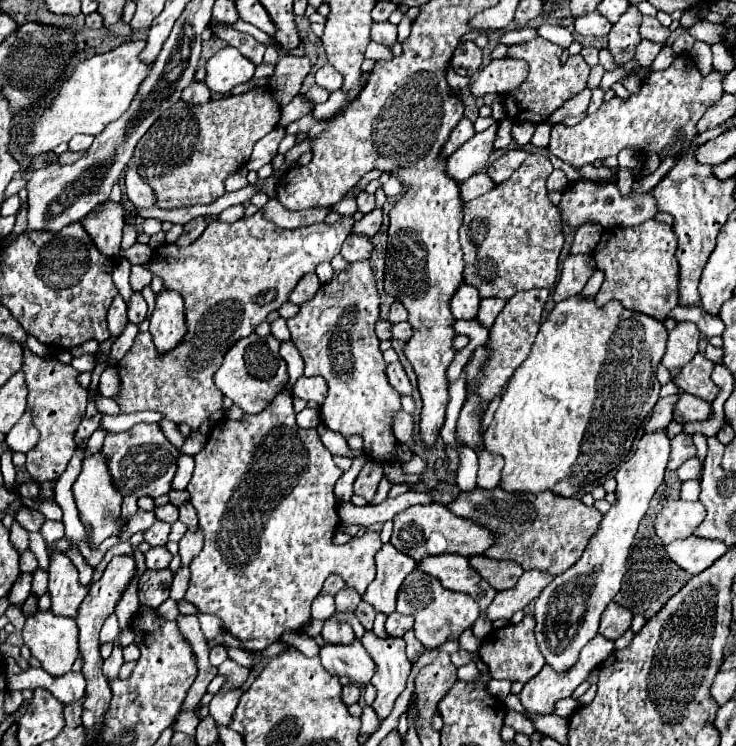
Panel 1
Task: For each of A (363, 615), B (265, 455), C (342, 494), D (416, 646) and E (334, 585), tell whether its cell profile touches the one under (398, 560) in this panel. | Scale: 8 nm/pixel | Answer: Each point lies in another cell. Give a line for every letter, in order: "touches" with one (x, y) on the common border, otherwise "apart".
A: touches (369, 604)
B: touches (375, 570)
C: apart
D: apart
E: apart

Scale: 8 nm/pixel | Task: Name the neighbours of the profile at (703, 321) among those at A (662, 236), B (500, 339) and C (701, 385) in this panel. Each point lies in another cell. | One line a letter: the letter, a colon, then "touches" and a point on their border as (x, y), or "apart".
A: touches (671, 310)
B: apart
C: apart

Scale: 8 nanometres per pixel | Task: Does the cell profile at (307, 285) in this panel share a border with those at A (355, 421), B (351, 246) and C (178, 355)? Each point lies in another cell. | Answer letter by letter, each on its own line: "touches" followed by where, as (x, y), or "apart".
A: touches (312, 297)
B: apart
C: touches (298, 282)

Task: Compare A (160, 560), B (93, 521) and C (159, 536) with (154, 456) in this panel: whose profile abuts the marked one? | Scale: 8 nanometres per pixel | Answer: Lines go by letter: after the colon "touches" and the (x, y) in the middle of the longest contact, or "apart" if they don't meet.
A: apart
B: touches (112, 483)
C: apart

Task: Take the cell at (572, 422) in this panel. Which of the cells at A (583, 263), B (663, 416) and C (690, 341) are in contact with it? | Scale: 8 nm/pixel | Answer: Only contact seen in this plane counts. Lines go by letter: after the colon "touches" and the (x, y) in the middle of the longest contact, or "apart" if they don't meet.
A: touches (568, 298)
B: touches (651, 412)
C: touches (665, 347)

